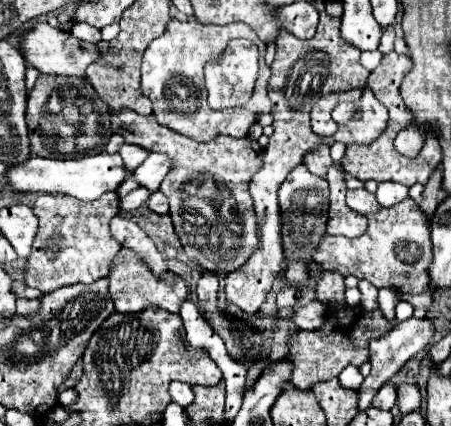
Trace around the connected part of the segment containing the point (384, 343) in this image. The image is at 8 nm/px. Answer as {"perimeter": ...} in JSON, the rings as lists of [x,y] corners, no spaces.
{"perimeter":[[[410,317],[408,321],[402,321],[402,323],[396,323],[386,335],[382,335],[380,339],[372,339],[370,341],[370,363],[372,363],[372,371],[370,375],[364,379],[364,383],[360,385],[358,389],[358,407],[360,409],[366,409],[370,403],[372,403],[372,397],[376,395],[376,391],[394,375],[398,373],[404,363],[412,357],[416,357],[420,351],[426,349],[426,345],[430,343],[434,335],[434,323],[428,319],[428,317]]]}

